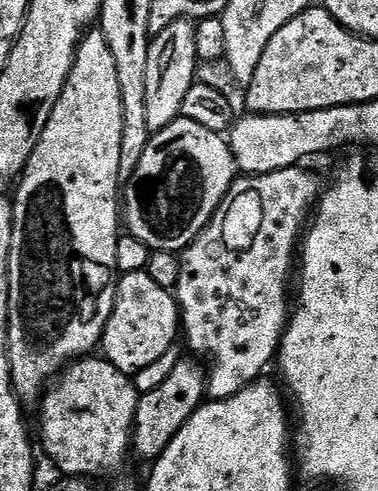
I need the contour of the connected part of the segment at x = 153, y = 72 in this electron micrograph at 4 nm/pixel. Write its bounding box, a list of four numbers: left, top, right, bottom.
[145,20,200,131]

